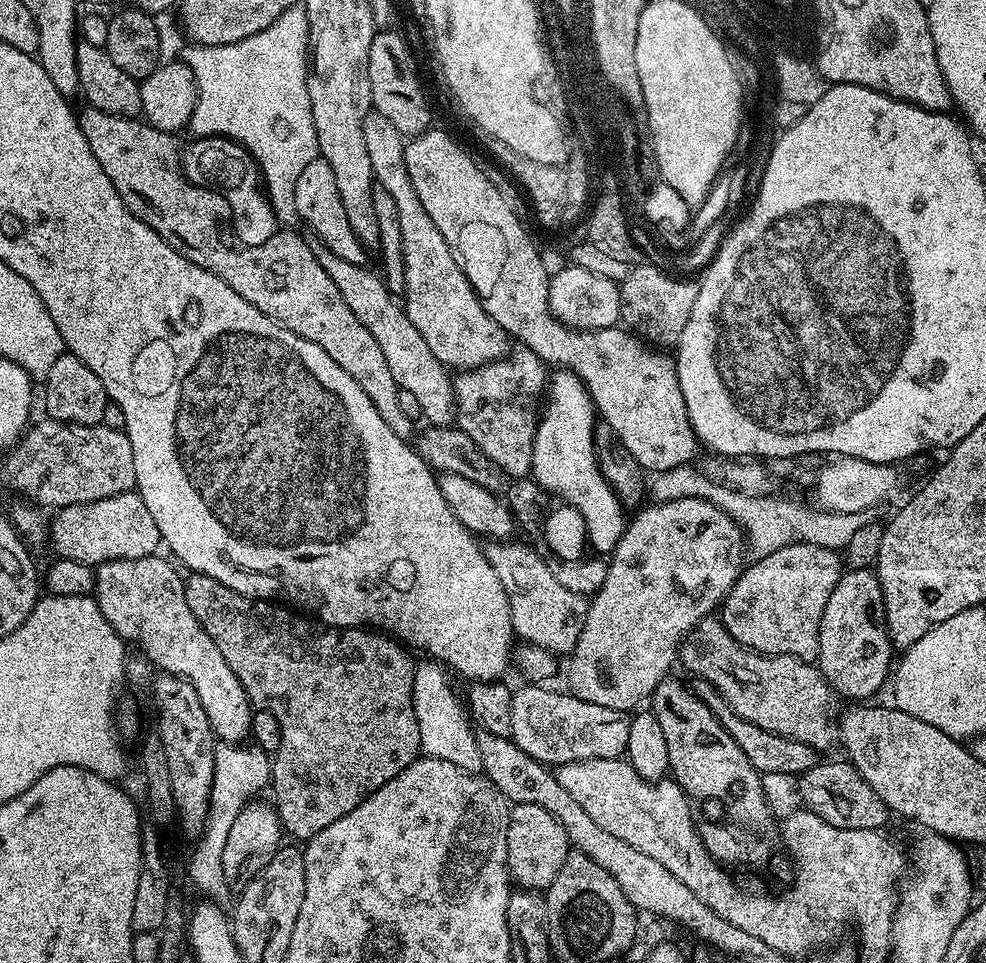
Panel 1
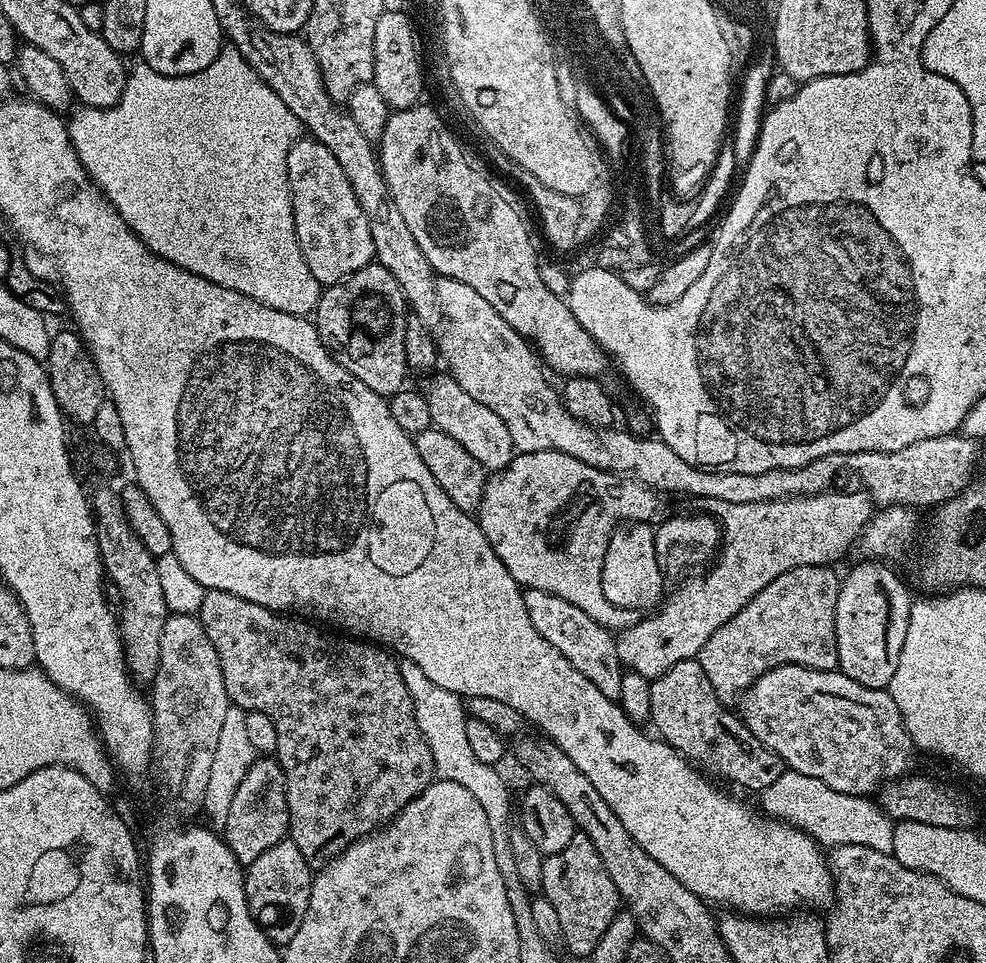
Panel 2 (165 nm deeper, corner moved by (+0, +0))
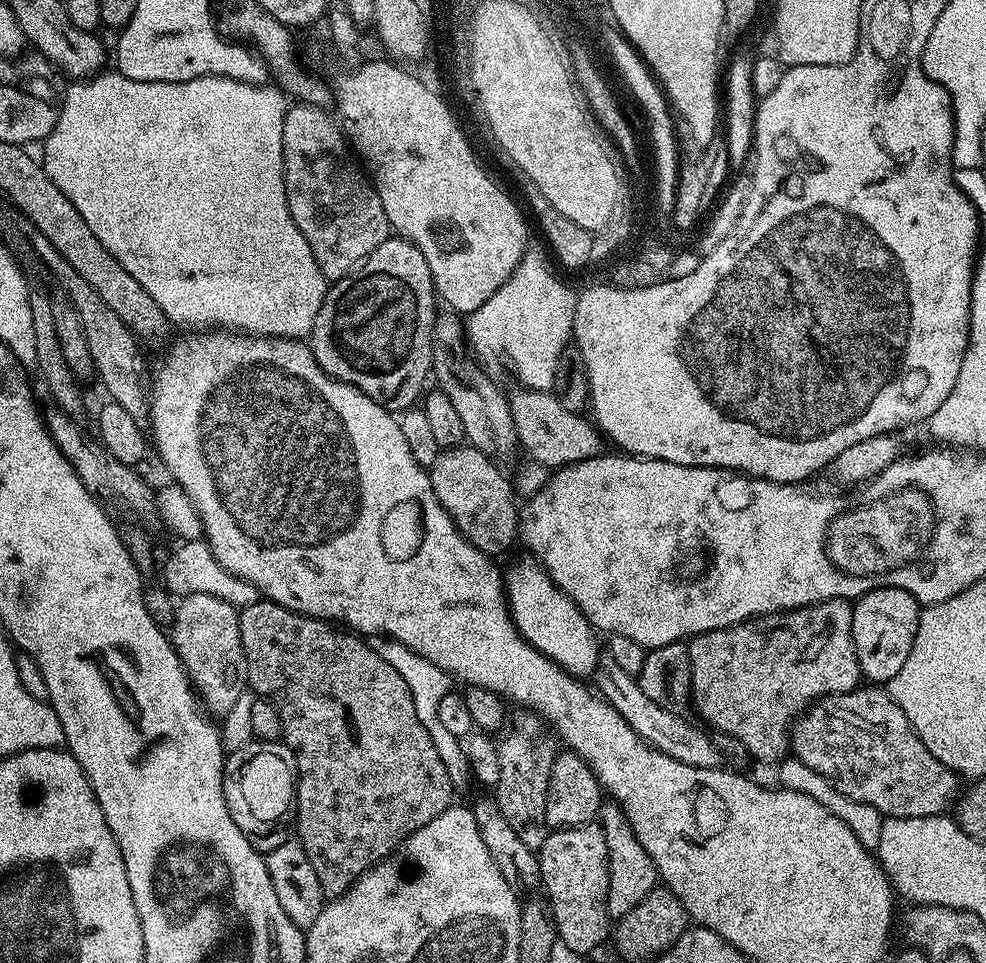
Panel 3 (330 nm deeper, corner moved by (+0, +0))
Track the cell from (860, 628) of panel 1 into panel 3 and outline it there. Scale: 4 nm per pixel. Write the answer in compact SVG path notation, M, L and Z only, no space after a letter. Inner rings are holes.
M875 588L864 593L852 604L852 637L858 654L858 666L865 681L887 685L902 670L902 665L914 646L922 605L906 590Z

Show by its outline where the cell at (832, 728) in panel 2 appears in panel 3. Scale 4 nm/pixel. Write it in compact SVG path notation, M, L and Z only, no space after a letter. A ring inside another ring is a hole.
M857 686L851 692L821 696L796 717L790 729L790 752L811 770L828 779L834 789L846 798L874 806L884 818L940 816L947 813L944 812L947 808L949 811L953 807L962 788L961 777L942 766L942 762L938 762L938 758L926 750L922 738L918 738L906 714L902 714L902 710L880 686Z

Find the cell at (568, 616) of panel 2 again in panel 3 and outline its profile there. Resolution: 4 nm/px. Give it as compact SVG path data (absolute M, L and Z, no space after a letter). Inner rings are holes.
M607 654L601 655L596 661L596 670L594 673L594 688L599 695L608 701L622 718L650 746L662 750L662 754L670 754L670 758L678 758L678 762L686 762L686 766L698 766L699 768L718 768L722 764L722 753L720 745L715 739L711 740L707 736L709 733L703 727L695 728L679 712L669 712L668 709L658 706L658 702L650 702L646 694L642 694L640 681L637 677L626 674L614 658Z

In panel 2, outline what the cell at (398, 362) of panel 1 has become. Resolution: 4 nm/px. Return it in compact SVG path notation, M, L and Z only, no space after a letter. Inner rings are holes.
M450 374L436 376L429 382L424 392L426 402L430 402L430 418L432 427L442 434L450 434L458 446L464 447L489 473L500 472L512 461L514 449L510 430L506 430L506 422L490 410L490 406L482 406L478 398L470 398L462 386Z

